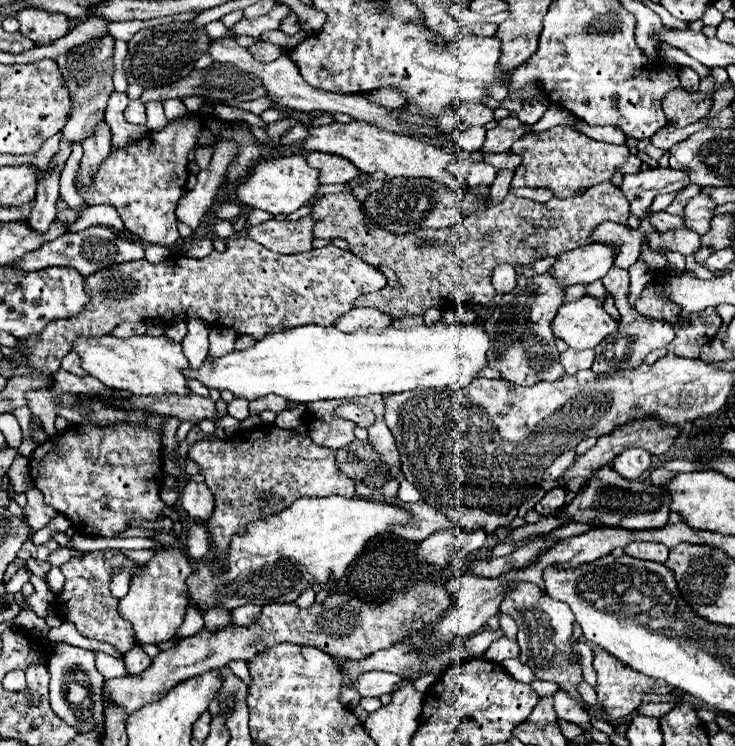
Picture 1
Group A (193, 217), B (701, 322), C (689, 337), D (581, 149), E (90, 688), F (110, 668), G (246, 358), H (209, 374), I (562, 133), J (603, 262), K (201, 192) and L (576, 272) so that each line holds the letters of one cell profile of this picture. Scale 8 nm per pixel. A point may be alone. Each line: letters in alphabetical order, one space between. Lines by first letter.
A K
B C
D I
E
F
G H
J L

